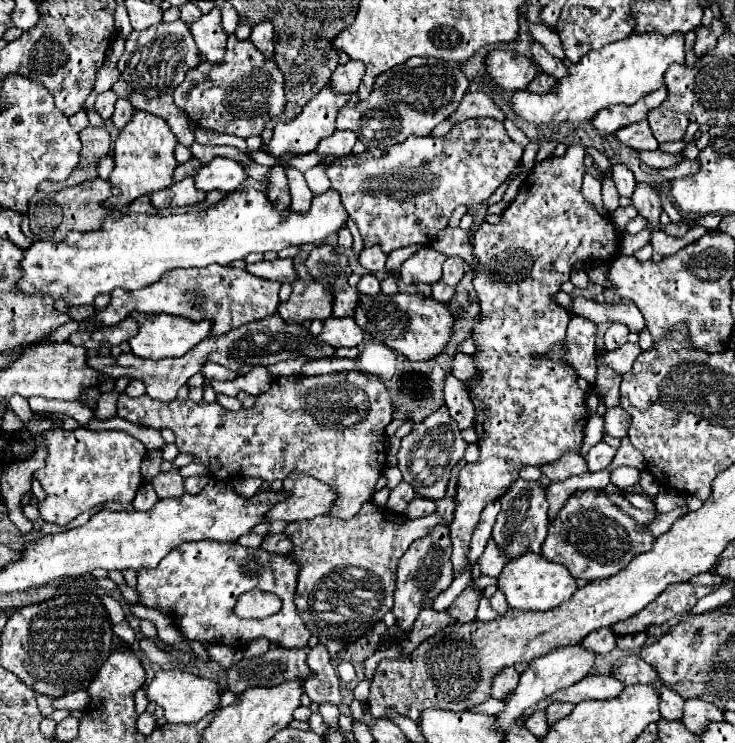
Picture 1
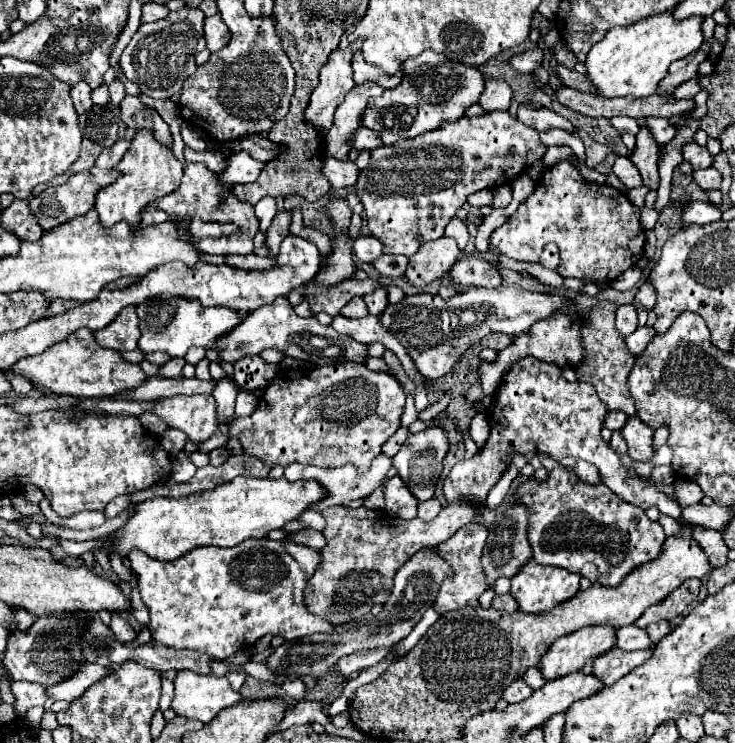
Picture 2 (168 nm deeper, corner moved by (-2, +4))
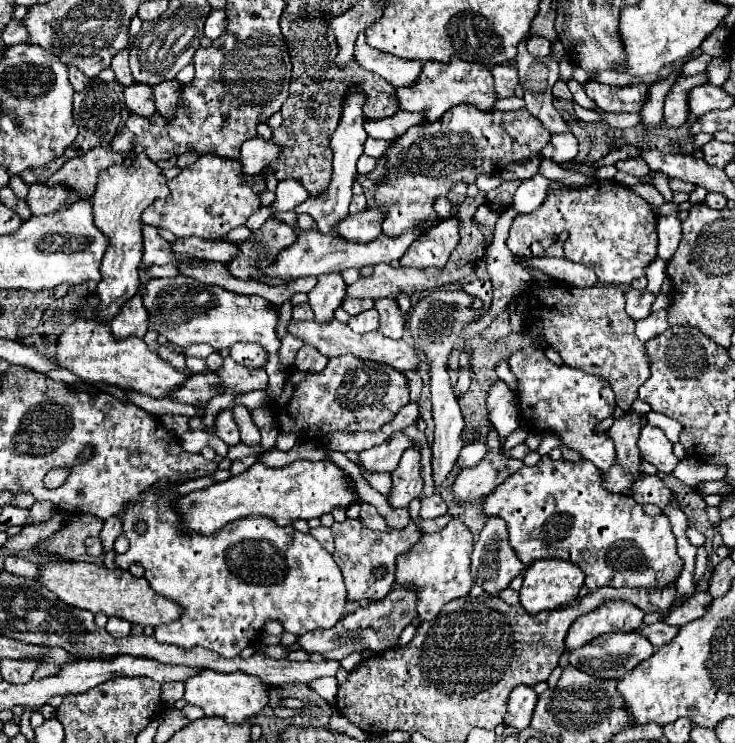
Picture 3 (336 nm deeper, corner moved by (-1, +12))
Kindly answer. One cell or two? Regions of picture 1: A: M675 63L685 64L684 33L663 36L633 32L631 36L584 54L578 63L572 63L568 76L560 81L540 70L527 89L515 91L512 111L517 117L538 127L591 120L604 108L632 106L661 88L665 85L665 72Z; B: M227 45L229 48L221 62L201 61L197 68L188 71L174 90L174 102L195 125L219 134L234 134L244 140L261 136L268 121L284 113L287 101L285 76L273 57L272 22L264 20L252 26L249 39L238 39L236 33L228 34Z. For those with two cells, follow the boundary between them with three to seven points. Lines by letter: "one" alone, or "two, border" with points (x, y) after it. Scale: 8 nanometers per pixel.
A: two, border (558, 80), (552, 89), (547, 92), (532, 92), (527, 88)
B: two, border (249, 38), (267, 57), (272, 57)

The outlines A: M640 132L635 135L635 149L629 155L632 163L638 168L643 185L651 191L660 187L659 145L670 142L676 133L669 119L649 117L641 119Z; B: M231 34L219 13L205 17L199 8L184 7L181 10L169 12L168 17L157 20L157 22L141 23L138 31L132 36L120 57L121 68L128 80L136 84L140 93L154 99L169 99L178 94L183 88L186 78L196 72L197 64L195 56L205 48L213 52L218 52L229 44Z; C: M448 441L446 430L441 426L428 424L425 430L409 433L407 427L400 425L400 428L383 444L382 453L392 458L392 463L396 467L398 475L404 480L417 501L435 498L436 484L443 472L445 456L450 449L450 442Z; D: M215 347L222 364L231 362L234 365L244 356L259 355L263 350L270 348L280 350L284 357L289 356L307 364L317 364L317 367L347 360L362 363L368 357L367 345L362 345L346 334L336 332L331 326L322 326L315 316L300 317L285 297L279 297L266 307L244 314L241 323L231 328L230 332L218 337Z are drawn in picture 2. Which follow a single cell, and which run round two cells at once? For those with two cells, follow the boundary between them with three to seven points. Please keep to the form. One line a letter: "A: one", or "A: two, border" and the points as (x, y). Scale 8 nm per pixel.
A: two, border (641, 127), (643, 126), (649, 132), (658, 145)
B: two, border (205, 17), (202, 23), (202, 30), (206, 47)
C: two, border (409, 433), (397, 452), (391, 457)
D: one

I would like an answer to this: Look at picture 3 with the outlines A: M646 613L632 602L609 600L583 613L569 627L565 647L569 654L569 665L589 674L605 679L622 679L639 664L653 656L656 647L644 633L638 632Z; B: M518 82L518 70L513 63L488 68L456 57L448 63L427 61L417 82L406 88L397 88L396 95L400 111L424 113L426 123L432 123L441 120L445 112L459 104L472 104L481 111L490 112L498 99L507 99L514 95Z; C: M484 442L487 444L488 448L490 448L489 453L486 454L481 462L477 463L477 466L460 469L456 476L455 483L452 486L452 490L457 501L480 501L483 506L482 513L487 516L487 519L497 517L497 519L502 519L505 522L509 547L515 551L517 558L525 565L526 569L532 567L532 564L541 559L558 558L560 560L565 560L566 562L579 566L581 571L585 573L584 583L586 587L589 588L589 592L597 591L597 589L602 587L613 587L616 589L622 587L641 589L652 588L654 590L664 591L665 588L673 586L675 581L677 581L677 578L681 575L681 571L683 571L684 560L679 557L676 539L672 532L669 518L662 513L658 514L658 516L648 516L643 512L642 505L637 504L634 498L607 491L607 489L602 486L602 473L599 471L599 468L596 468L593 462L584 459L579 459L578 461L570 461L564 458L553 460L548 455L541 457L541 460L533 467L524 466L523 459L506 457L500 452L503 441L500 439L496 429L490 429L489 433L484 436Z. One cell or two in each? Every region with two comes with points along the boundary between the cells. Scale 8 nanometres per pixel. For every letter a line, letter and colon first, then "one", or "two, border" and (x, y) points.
A: two, border (637, 631), (619, 630), (602, 633), (583, 645), (567, 651)
B: two, border (490, 68), (489, 71), (493, 78), (494, 89), (499, 98)
C: two, border (523, 467), (499, 483), (481, 501)

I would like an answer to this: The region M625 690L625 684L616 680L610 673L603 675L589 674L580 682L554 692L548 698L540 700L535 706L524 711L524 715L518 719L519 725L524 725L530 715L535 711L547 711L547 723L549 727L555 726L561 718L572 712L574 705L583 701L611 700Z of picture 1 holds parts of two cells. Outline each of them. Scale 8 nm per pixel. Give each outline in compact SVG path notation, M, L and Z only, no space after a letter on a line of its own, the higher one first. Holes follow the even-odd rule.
M604 672L603 675L589 674L580 682L563 688L559 692L554 692L548 698L540 700L535 706L531 706L524 711L524 715L518 719L519 725L524 725L530 715L535 711L547 711L548 706L556 702L566 702L578 704L583 701L611 700L616 698L625 690L625 684L616 680L610 673Z
M556 702L548 706L547 723L549 727L555 726L561 718L568 716L572 712L574 704L566 702Z

